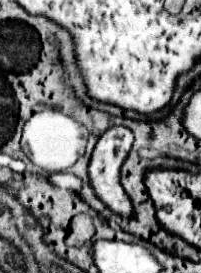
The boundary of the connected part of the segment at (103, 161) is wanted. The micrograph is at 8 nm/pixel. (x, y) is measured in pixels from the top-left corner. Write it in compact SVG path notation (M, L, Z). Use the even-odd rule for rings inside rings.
M125 126L109 128L97 142L89 164L91 184L97 196L117 214L131 216L131 200L119 184L119 168L133 144L133 134Z

